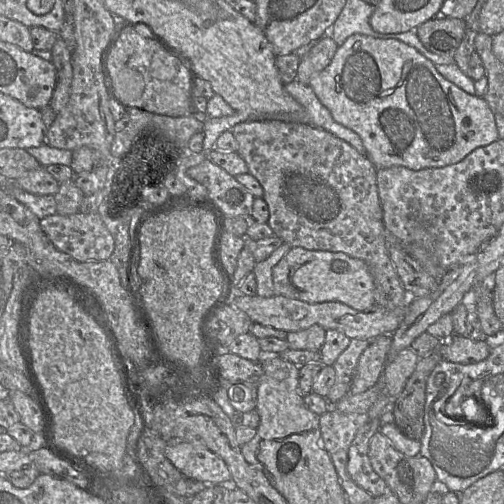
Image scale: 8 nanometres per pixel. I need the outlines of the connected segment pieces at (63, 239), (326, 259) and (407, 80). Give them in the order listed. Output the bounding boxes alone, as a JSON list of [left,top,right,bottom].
[[40,212,114,262],[272,247,376,311],[309,34,499,171]]

